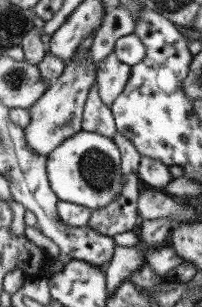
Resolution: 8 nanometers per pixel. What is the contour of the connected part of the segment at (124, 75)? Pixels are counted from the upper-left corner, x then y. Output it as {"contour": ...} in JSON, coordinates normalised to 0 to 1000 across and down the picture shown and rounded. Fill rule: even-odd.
{"contour":[[[559,160],[470,218],[470,267],[485,277],[485,316],[520,349],[545,352],[579,309],[609,296],[644,241],[644,218],[579,192]]]}

